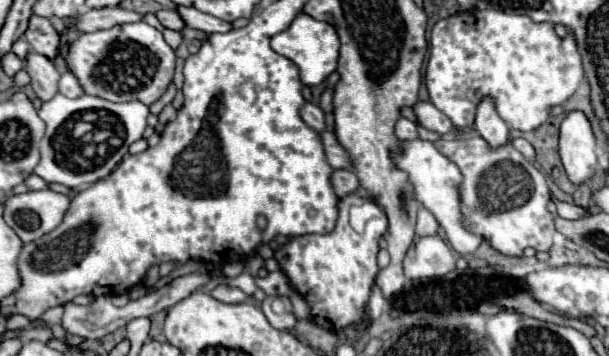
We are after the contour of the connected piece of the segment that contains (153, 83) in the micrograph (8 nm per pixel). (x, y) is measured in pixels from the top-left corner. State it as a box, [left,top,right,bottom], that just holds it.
[69,21,175,105]

